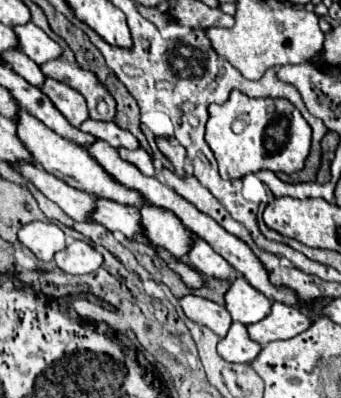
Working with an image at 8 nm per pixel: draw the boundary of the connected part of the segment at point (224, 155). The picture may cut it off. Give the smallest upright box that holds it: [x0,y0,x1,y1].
[206,91,312,179]

